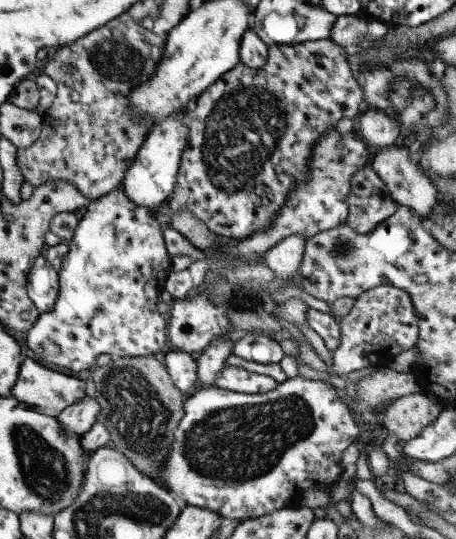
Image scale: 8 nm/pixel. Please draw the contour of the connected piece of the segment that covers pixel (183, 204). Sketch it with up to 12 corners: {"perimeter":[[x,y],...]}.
{"perimeter":[[332,40],[270,44],[186,112],[169,207],[265,230],[363,106]]}

